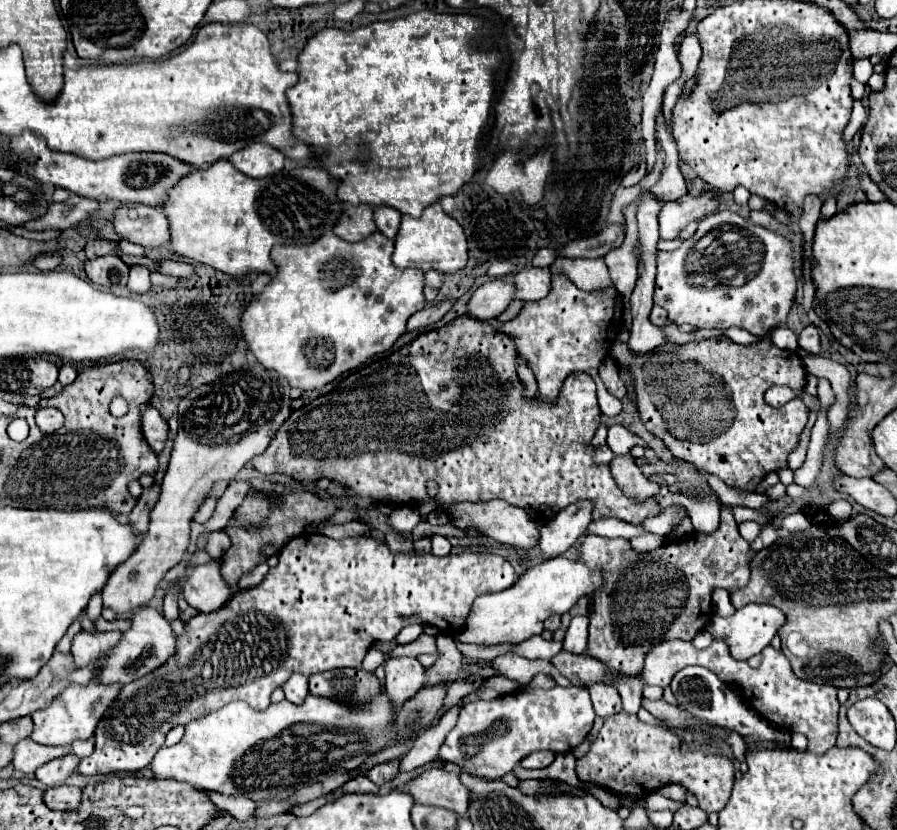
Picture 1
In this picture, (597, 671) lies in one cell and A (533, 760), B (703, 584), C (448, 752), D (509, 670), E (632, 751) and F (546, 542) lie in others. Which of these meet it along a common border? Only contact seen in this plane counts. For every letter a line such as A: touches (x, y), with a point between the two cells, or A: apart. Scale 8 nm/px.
A: apart
B: touches (597, 658)
C: touches (578, 686)
D: touches (559, 672)
E: apart
F: apart

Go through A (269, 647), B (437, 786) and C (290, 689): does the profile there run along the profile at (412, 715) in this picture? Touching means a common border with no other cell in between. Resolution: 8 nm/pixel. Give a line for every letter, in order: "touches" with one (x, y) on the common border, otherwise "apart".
A: touches (225, 705)
B: apart
C: touches (296, 703)

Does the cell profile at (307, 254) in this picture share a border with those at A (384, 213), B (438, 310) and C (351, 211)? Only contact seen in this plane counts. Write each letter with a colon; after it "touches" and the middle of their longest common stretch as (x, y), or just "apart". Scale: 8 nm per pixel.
A: touches (383, 234)
B: touches (413, 314)
C: touches (351, 241)

